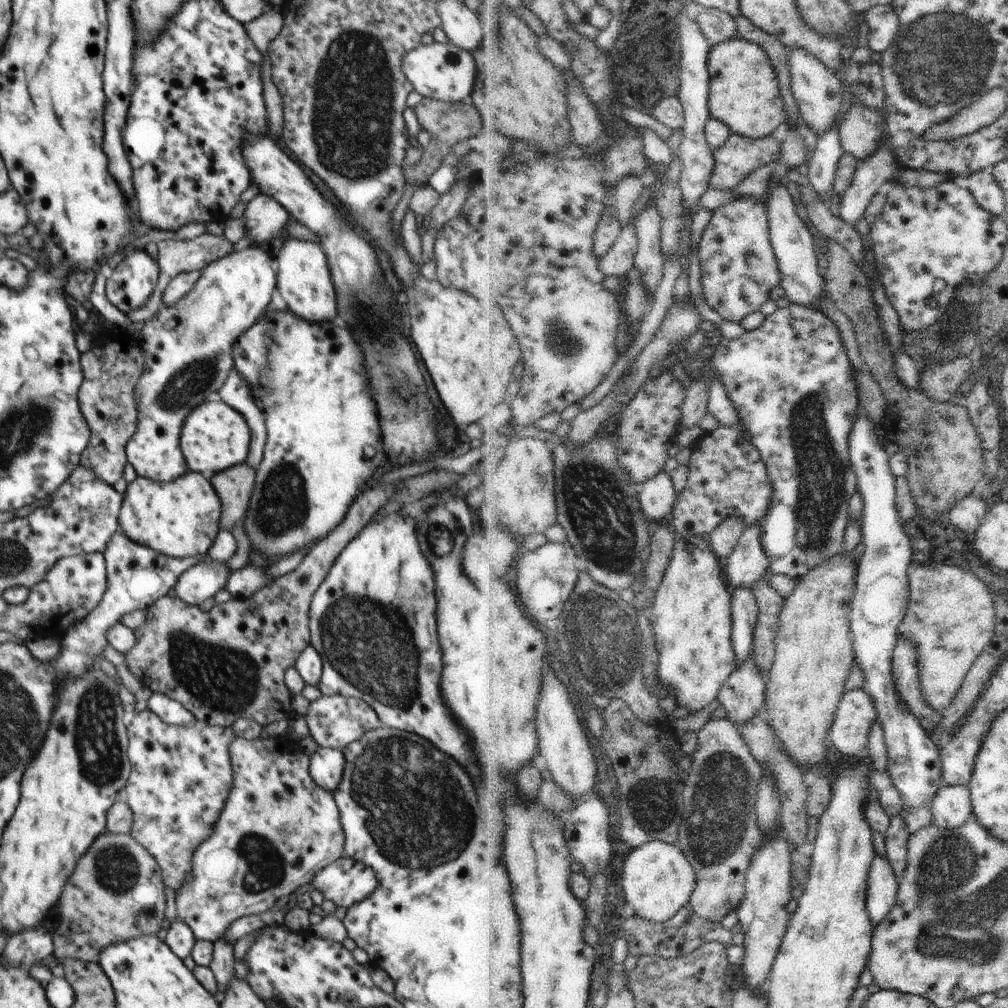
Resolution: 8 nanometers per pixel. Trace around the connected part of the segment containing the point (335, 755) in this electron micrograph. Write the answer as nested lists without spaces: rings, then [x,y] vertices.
[[[320,747],[309,758],[309,774],[315,784],[333,793],[341,782],[346,758],[340,749]]]

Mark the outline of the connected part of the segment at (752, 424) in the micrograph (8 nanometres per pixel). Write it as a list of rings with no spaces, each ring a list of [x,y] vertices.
[[[792,302],[787,308],[778,309],[774,314],[768,316],[766,323],[761,328],[753,332],[747,331],[746,334],[738,339],[723,339],[715,350],[716,354],[712,358],[713,371],[724,384],[728,396],[733,401],[740,416],[740,422],[747,426],[752,440],[763,453],[764,461],[767,462],[773,478],[775,500],[761,526],[763,529],[764,547],[767,549],[768,556],[771,557],[771,572],[776,575],[784,574],[801,581],[821,563],[836,557],[840,552],[844,551],[845,542],[847,541],[847,530],[852,522],[851,501],[859,492],[858,476],[855,470],[852,469],[850,440],[858,420],[861,399],[859,398],[859,382],[855,378],[855,370],[848,348],[845,346],[845,339],[837,322],[828,317],[826,312]]]

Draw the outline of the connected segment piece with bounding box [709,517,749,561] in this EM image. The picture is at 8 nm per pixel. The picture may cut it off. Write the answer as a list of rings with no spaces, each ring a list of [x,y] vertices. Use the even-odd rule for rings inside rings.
[[[731,517],[709,537],[715,554],[721,560],[729,560],[748,530],[743,519]]]

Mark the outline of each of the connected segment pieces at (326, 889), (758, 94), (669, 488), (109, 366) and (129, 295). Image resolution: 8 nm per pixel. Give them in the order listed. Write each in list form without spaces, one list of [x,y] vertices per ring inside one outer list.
[[[346,854],[321,869],[311,881],[312,889],[319,890],[325,901],[347,909],[370,897],[378,884],[371,867]]]
[[[734,38],[714,48],[711,55],[711,74],[714,77],[711,85],[710,111],[714,119],[726,122],[735,134],[745,135],[754,139],[764,139],[784,123],[788,123],[789,113],[781,88],[781,79],[771,57],[760,44]]]
[[[664,470],[659,476],[645,484],[640,496],[644,511],[650,521],[662,521],[673,513],[680,493],[676,489],[672,472]]]
[[[105,333],[80,356],[80,365],[83,382],[77,400],[91,436],[88,447],[81,453],[79,466],[89,469],[101,482],[113,486],[123,478],[127,464],[125,447],[137,430],[135,389],[145,368],[145,355],[128,337],[112,338]]]
[[[146,250],[129,253],[114,270],[107,270],[106,296],[126,316],[142,308],[159,280],[159,267]]]

